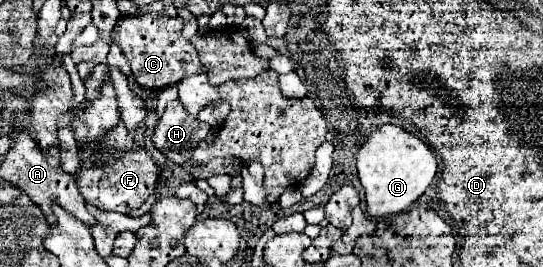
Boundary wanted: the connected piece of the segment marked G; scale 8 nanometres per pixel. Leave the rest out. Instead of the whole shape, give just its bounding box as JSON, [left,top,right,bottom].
[357,124,437,218]

